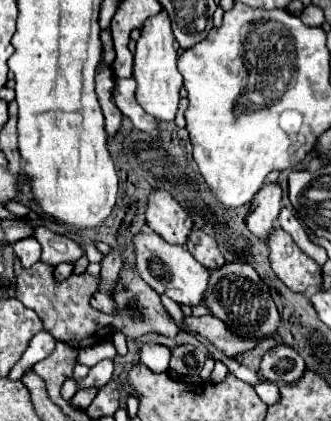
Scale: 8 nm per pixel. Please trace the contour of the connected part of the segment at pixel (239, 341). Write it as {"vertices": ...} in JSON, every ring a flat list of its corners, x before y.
{"vertices":[[207,314,207,316,185,316,183,324,189,328,189,334,193,334,193,336,199,334,199,336,207,338,225,356,237,356,245,350,251,350,257,344,255,340,243,340,243,338,235,336,233,332,227,330,227,326,221,320,217,320,211,314]]}

